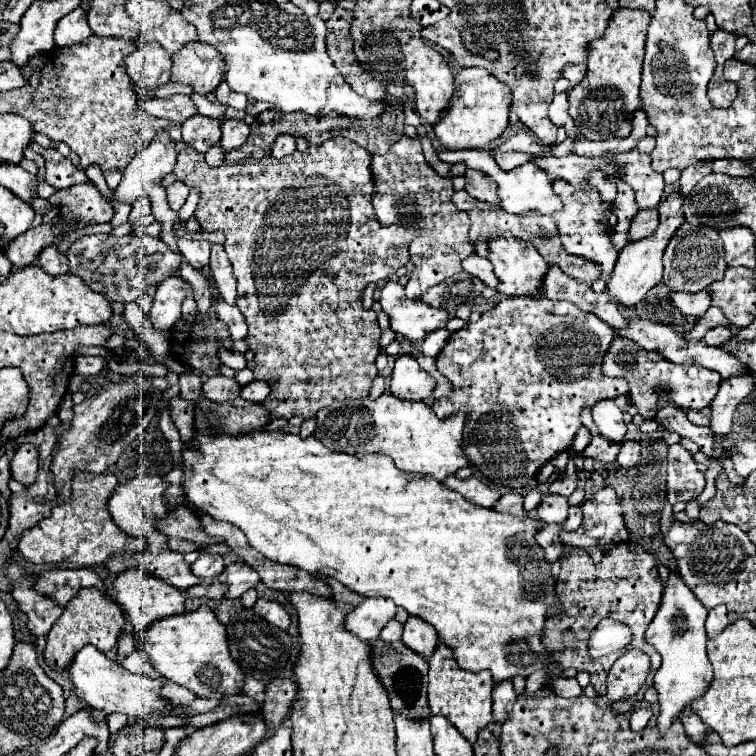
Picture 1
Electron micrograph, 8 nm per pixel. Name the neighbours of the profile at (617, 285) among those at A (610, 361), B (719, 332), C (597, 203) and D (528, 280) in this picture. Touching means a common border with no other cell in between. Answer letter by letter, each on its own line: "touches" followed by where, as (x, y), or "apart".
A: apart
B: apart
C: touches (614, 266)
D: apart

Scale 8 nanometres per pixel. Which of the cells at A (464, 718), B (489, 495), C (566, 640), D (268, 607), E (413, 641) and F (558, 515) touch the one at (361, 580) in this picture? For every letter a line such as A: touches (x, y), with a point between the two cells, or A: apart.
A: touches (463, 668)
B: touches (464, 497)
C: touches (545, 625)
D: apart
E: touches (428, 624)
F: touches (537, 520)

